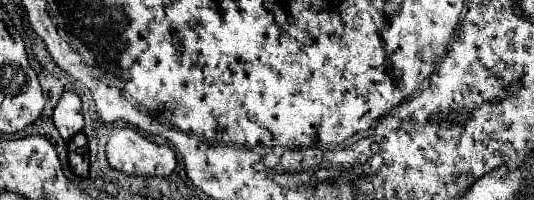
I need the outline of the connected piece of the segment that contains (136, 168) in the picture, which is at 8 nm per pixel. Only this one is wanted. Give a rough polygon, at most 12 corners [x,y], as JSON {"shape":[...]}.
{"shape":[[114,129],[112,169],[168,177],[176,155],[136,129]]}

